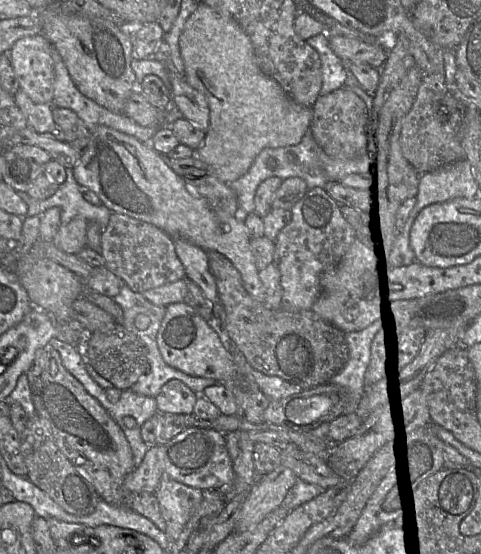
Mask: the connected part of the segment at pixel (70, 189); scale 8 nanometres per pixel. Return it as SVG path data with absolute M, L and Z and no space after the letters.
M73 167L66 169L66 180L60 184L55 194L45 200L31 198L25 192L19 192L21 198L28 206L25 217L40 215L47 209L59 207L61 209L61 225L69 223L77 216L88 221L96 221L102 228L109 222L112 211L106 206L93 205L85 200L80 186L74 178Z

